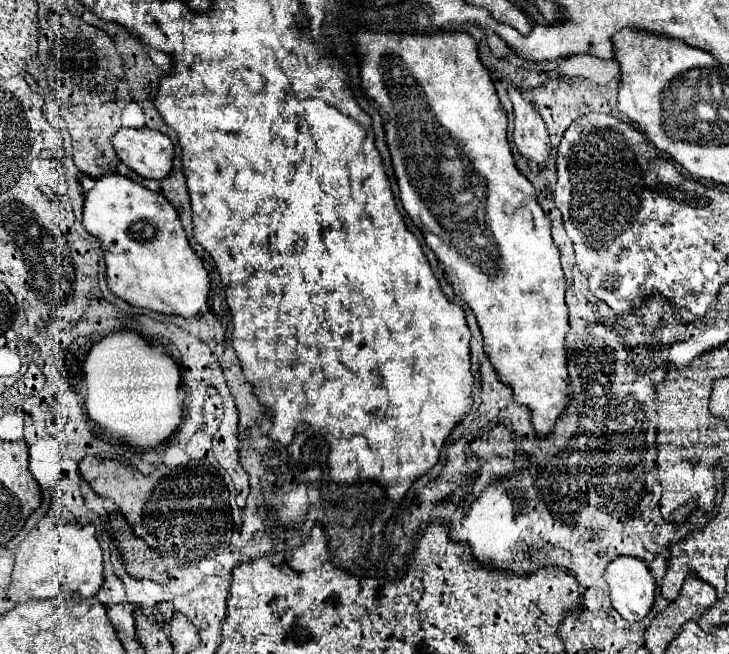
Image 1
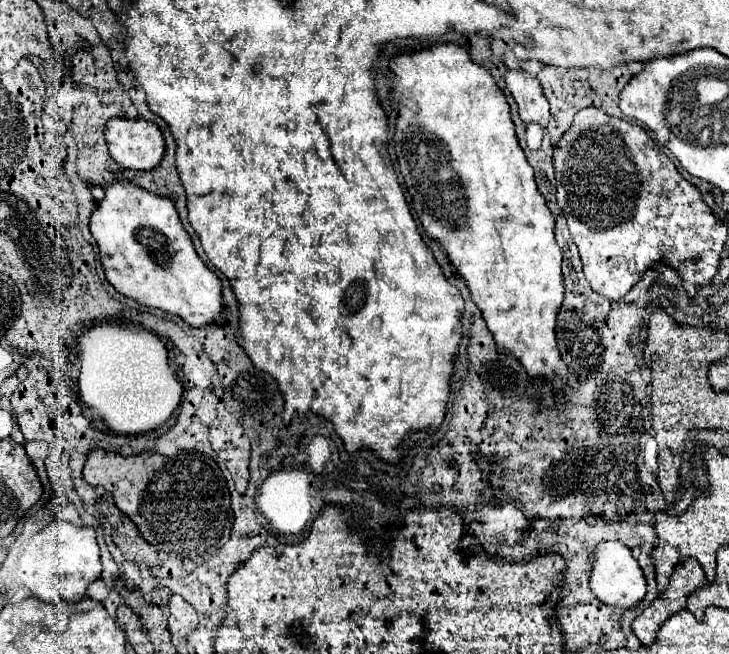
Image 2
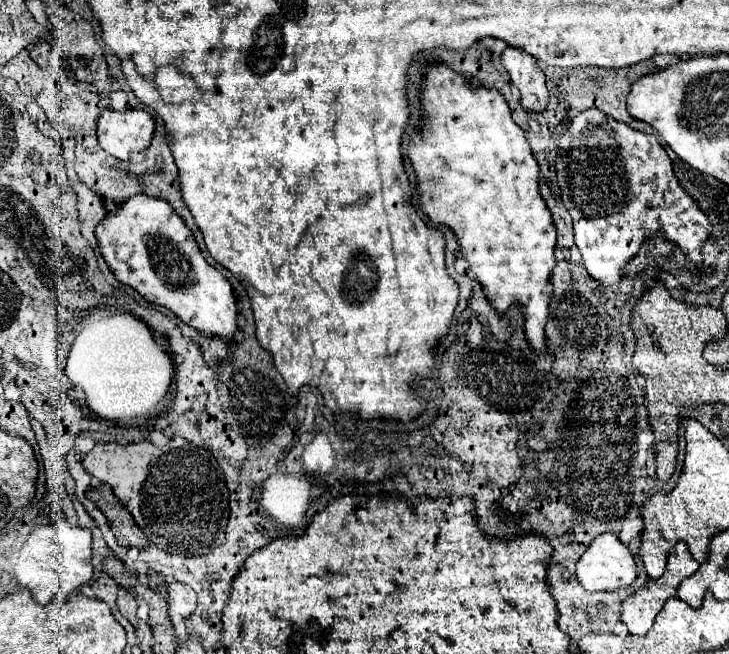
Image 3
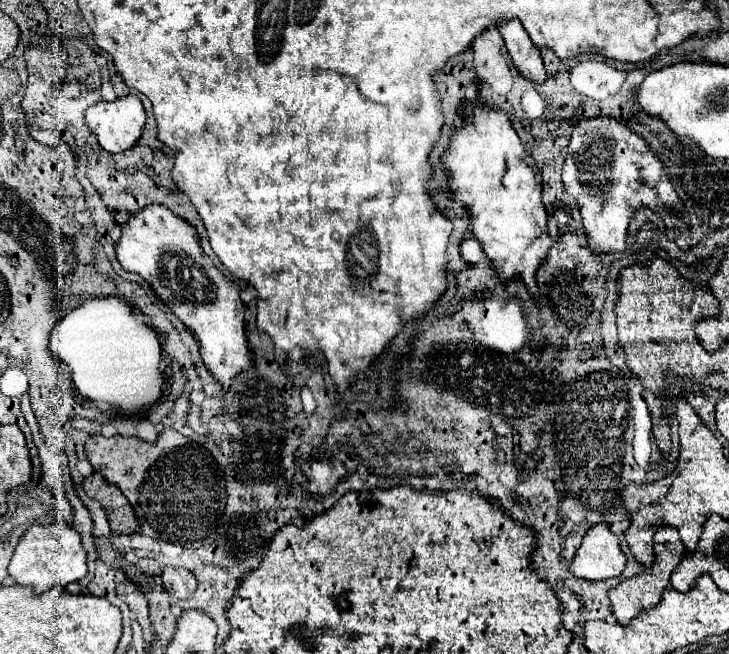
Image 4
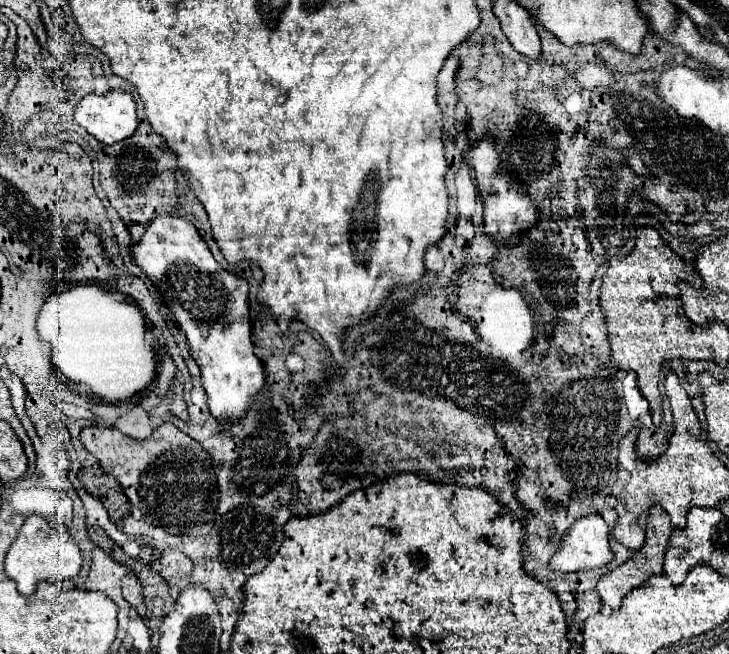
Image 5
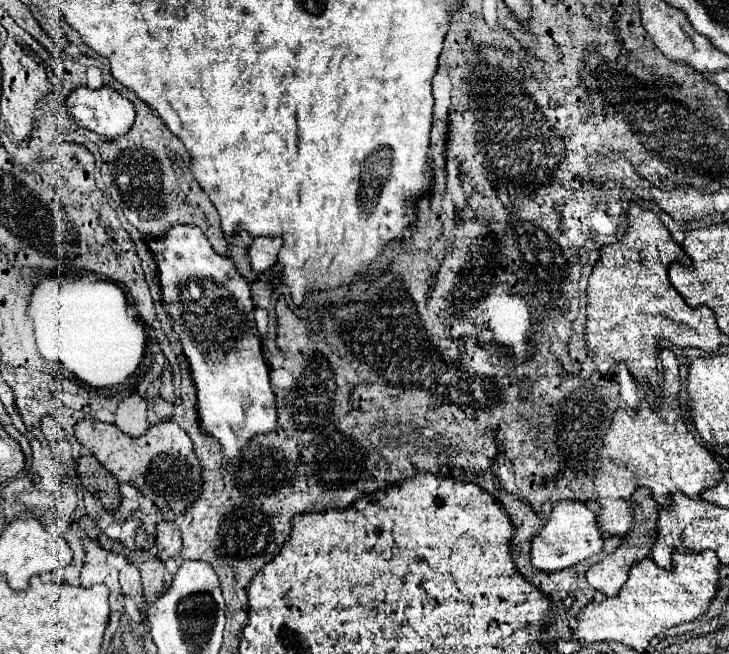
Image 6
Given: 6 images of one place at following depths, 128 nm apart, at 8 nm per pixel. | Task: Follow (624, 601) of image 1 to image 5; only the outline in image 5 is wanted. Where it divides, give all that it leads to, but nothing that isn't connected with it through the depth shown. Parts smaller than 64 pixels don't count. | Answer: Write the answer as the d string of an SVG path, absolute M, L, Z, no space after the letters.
M592 514L576 520L562 540L560 550L552 556L550 568L560 572L580 572L610 564L614 554L610 550L608 536L610 526L602 516Z

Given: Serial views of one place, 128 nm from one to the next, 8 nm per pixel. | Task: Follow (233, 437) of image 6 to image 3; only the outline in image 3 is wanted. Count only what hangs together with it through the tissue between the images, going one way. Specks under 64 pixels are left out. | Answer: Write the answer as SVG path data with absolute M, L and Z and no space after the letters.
M146 194L128 198L96 226L96 240L102 258L118 282L134 288L148 302L168 308L198 332L210 332L226 340L234 338L238 308L232 286L204 260L192 230L186 228L184 220L166 200Z

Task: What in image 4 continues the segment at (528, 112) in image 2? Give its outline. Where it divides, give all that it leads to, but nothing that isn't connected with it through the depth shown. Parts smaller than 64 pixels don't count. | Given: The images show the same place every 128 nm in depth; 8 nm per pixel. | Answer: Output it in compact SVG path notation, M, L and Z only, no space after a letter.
M520 20L502 22L498 26L498 32L504 38L506 50L512 58L516 70L524 78L542 84L546 80L546 70L544 70L544 64L542 64L542 56L540 56L538 48L532 44L530 36L524 32Z

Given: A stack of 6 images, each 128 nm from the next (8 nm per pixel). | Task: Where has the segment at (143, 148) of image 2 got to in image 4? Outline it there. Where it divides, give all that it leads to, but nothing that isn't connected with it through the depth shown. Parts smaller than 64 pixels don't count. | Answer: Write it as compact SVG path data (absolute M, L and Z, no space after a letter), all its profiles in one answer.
M136 96L114 102L98 102L86 110L86 124L96 134L98 144L108 152L130 150L146 126L146 110Z

